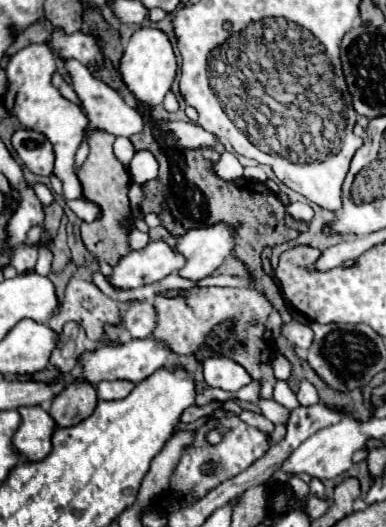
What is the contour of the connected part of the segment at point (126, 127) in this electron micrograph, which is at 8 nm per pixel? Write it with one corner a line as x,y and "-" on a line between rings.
58,57
58,63
62,63
62,67
68,71
70,79
72,79
72,89
76,91
76,95
82,103
82,109
88,117
88,127
84,131
84,139
76,153
76,165
82,165
84,159
88,157
88,133
90,131
106,131
116,137
130,137
134,133
140,133
142,117
136,109
126,105
126,101
120,97
120,93
116,93
112,87
108,87
102,79
94,79
94,75
84,65
80,65
76,59
60,59

